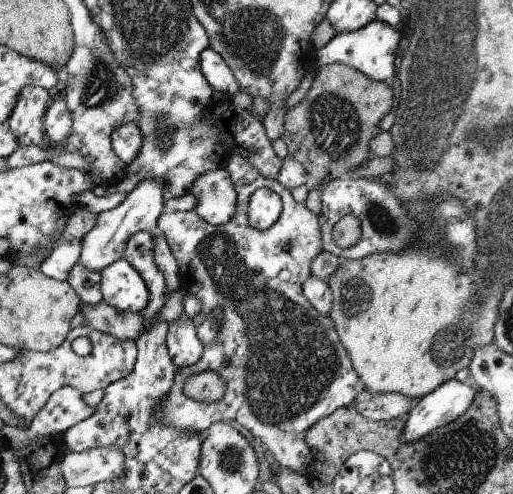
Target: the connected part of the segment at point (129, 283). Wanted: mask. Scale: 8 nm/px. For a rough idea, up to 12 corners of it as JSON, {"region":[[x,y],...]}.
{"region":[[127,258],[100,273],[104,301],[146,309],[150,290]]}

